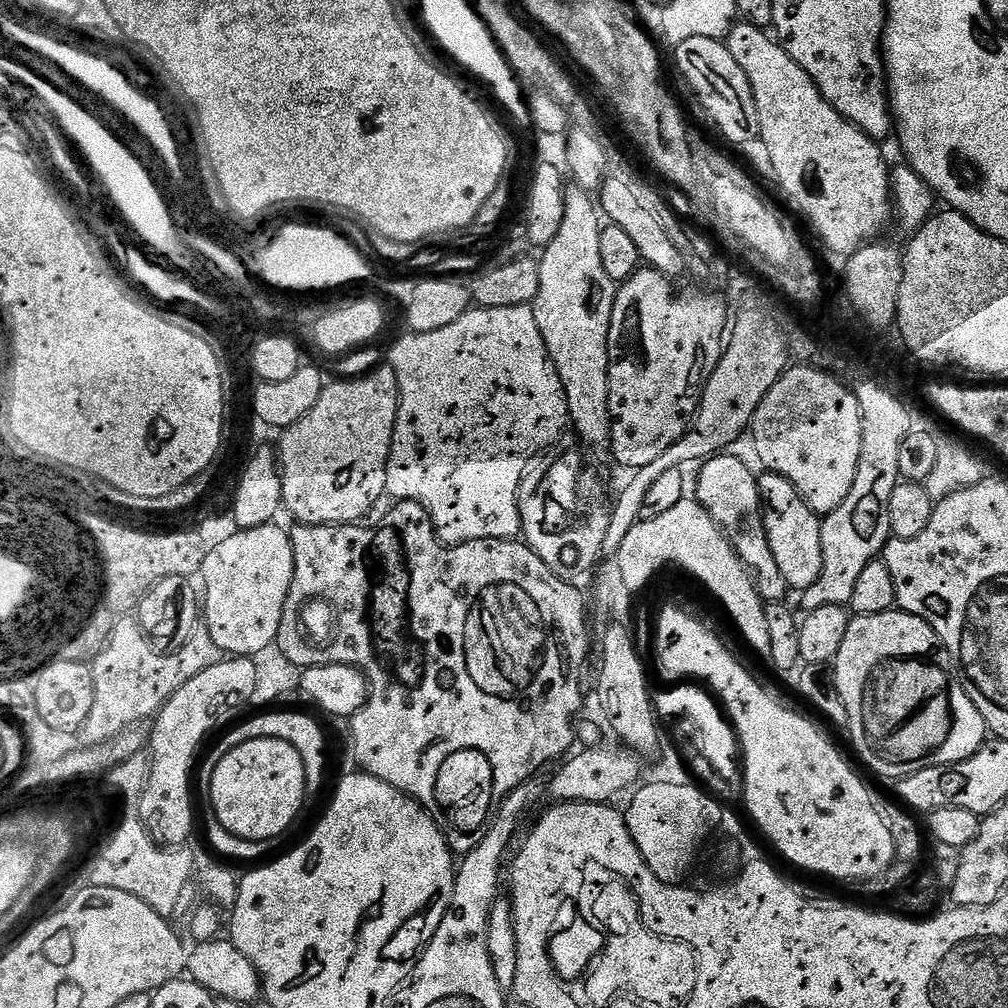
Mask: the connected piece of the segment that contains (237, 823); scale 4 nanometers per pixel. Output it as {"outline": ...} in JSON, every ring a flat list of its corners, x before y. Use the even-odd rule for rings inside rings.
{"outline":[[265,736,242,742,242,746,229,748,223,754,216,769,210,772,209,782,210,805,218,822,231,836,243,840,269,842,278,839,299,818,304,808,304,791,310,788,306,766,302,766,302,754,298,754,295,744]]}

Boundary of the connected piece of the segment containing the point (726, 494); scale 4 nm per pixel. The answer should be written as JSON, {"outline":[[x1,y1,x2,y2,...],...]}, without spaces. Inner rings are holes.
{"outline":[[721,454,699,465,700,477,696,480,695,499,714,518,716,525,724,531,724,536,732,543,732,549,738,554,753,580,756,582,758,594,765,602,780,602,790,592,786,578,782,578,782,570,778,570,778,562,774,562,774,550,770,550,770,538,766,538,764,525,764,502,760,499,760,482,757,473,748,469,744,460,732,454]]}

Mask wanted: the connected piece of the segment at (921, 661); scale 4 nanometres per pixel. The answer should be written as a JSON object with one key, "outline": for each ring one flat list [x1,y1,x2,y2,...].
{"outline":[[892,609,882,614,856,616,849,619,846,639,842,641,842,650,838,650,834,661,834,675,840,701,846,706,848,715,846,731,852,735,852,744,856,747,857,754,864,759,864,764,870,771,877,772,878,775,885,776,888,780,899,782,905,776,918,774,918,770,926,770,930,766,946,766,954,762,962,762,973,756,986,742,984,719,982,714,978,714,978,706,974,706,974,702,970,702,966,690,960,685,960,677,954,667,952,655,946,650,946,646,940,641,933,628,917,615]]}

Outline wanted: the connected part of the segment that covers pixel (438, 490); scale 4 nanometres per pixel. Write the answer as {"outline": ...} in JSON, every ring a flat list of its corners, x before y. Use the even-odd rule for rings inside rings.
{"outline":[[527,304,522,306,502,306,501,308,469,307,467,312,458,318,458,322,450,322,450,326,442,326,442,330,429,332,409,331,392,348,390,366,398,378,400,405,398,418,394,426,394,438,390,458,386,466,385,493,393,501,413,500,421,504,430,514,432,525,436,528,436,536,446,545,465,544,475,540,514,540,521,535,520,526,520,483,526,474,529,464,537,456,547,453,548,448,570,424,566,390,562,386,562,378,558,378,558,370,552,364,550,354,546,350,546,342,542,338,542,330,538,330,538,322,534,322,534,314]]}

